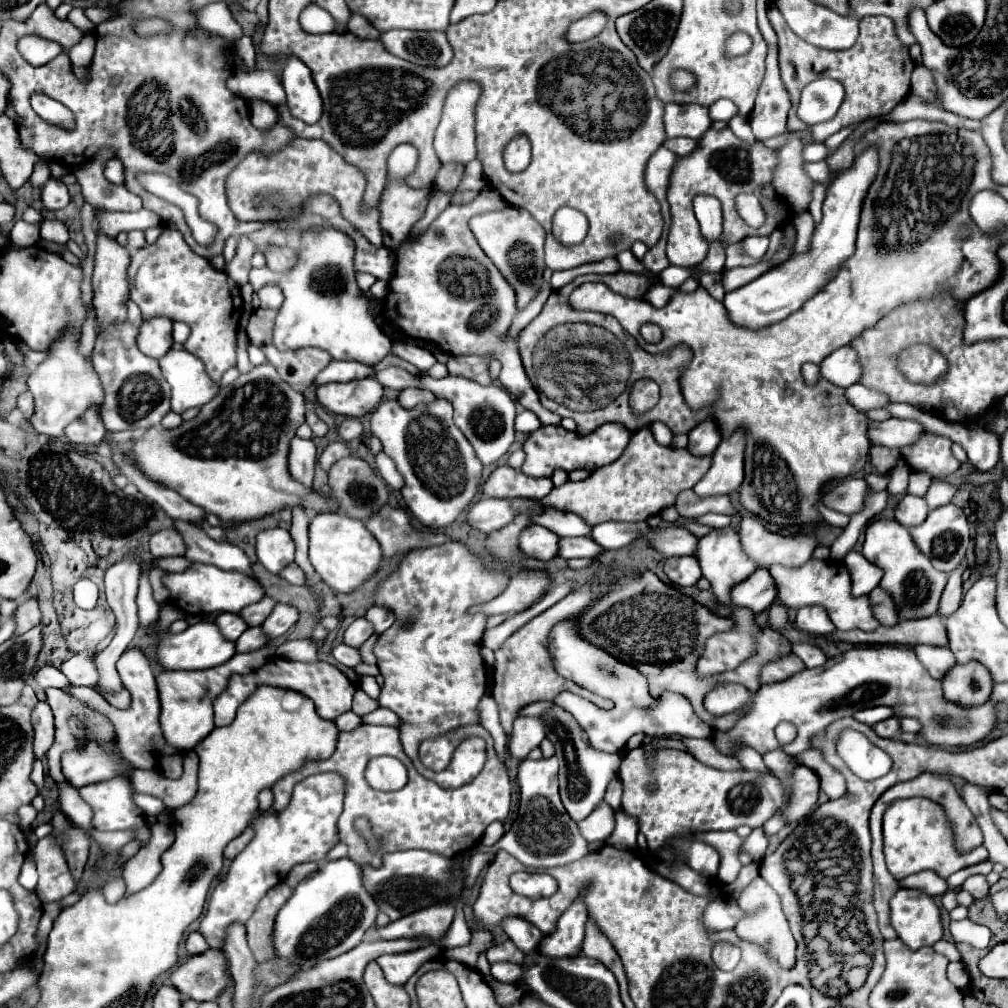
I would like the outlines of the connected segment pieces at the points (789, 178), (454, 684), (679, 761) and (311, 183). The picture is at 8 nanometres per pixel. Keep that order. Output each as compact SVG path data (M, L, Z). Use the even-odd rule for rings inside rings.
M792 139L788 145L778 149L780 163L772 181L777 195L797 213L808 209L814 191L814 181L804 171L806 161L802 159L802 149L804 143L798 139Z
M448 541L438 547L414 549L408 553L400 569L380 583L374 597L376 605L386 605L396 613L392 631L382 633L374 645L384 677L384 695L380 693L378 701L400 717L400 741L416 771L436 781L440 787L462 787L470 783L486 761L484 739L472 737L472 741L462 741L458 745L444 771L434 773L420 763L418 745L424 739L478 723L478 703L486 693L486 667L478 653L482 635L478 633L484 631L486 615L468 615L466 609L490 601L502 593L506 585L506 573L486 571L462 543ZM406 621L412 621L412 625L404 627Z
M636 747L628 751L622 759L618 777L624 785L622 795L622 809L640 821L640 831L646 835L648 849L656 853L662 861L672 861L672 853L666 851L668 839L674 835L692 835L696 831L730 831L740 825L748 827L760 827L764 825L780 807L786 803L784 789L780 781L772 773L756 773L756 771L718 771L712 767L702 765L696 757L690 753L678 751L678 749L658 749L654 759L646 757L644 747ZM648 785L656 785L656 791L648 791Z
M294 139L286 149L274 157L262 157L250 153L226 179L228 205L242 221L280 221L292 217L310 193L330 193L342 207L342 215L358 227L368 241L382 245L380 213L378 209L364 209L364 187L366 179L360 169L342 161L342 157L320 139Z

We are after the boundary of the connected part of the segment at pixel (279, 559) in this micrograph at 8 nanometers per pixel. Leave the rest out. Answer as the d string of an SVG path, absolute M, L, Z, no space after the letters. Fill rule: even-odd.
M268 529L256 537L256 553L270 573L280 573L294 561L294 541L286 529Z

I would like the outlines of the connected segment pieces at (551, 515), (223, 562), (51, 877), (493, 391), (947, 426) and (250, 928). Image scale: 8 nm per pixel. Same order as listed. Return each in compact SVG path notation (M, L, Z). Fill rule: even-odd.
M548 509L548 513L538 513L538 517L534 517L534 523L558 533L558 537L590 537L592 531L592 527L582 517L558 509Z
M174 521L174 527L184 537L184 543L188 547L186 557L190 561L210 563L226 571L250 573L250 561L246 561L246 553L242 553L242 549L230 543L220 543L210 539L200 525L194 525L188 521Z
M52 835L40 839L32 849L32 855L40 873L36 893L42 903L52 903L76 891L76 883L66 865L66 857Z
M390 367L384 369L382 373L376 375L378 383L386 389L428 389L436 397L446 397L454 405L454 423L456 427L466 435L466 439L472 443L476 457L484 463L496 463L504 453L508 453L510 445L514 443L514 417L516 417L516 401L512 395L500 387L500 385L478 385L470 379L464 377L442 377L442 379L432 379L432 377L414 377L406 369L400 367Z
M892 403L888 407L888 411L892 411L892 415L898 419L914 419L914 421L922 423L926 427L926 431L950 437L952 441L960 443L966 449L968 459L972 461L972 465L978 471L994 469L1000 459L1000 439L996 435L988 433L978 423L970 423L970 425L948 423L930 413L922 413L906 403Z
M282 883L270 889L266 897L258 903L258 909L254 917L250 917L250 923L246 923L246 933L248 933L248 945L256 957L258 963L276 959L276 949L272 943L272 933L274 933L274 919L280 907L292 897L292 889Z

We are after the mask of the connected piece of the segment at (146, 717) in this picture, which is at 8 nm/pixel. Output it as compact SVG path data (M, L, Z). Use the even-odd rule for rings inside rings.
M130 649L130 651L126 651L120 657L116 668L124 687L128 689L131 695L130 707L126 710L113 707L101 695L92 693L90 687L68 687L64 691L70 693L70 695L74 695L74 697L78 697L80 701L92 705L92 708L110 717L110 721L114 721L116 735L120 739L118 751L122 753L122 757L126 757L132 763L134 769L150 769L150 771L156 771L162 777L178 779L182 775L184 751L178 751L176 747L168 745L166 739L164 739L164 735L162 735L162 729L160 729L160 697L158 697L156 685L152 687L152 683L150 683L150 679L154 679L154 673L150 669L148 659L144 657L142 651Z

